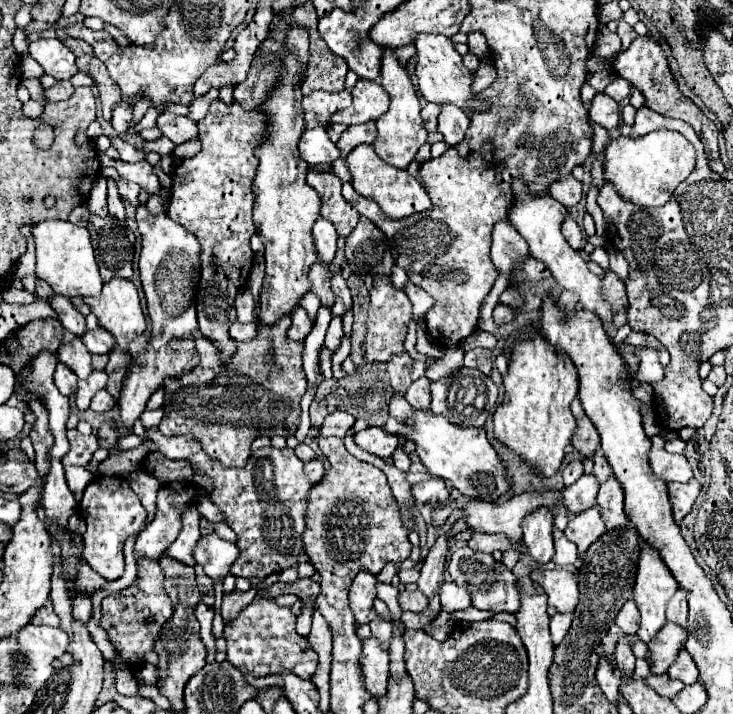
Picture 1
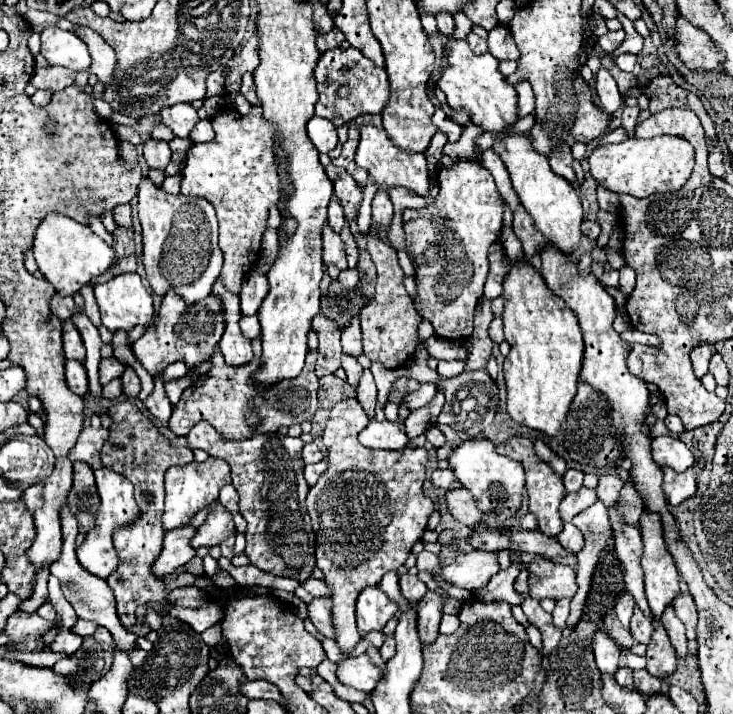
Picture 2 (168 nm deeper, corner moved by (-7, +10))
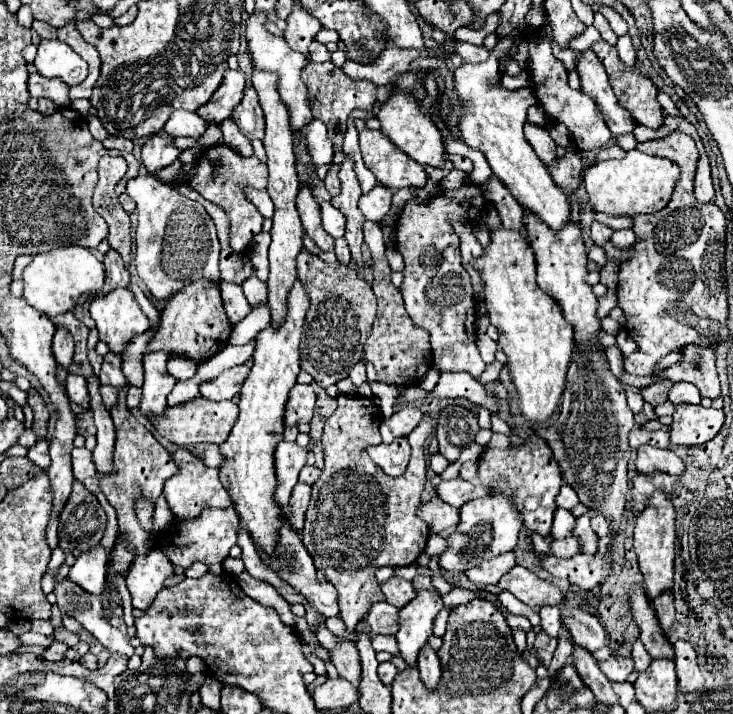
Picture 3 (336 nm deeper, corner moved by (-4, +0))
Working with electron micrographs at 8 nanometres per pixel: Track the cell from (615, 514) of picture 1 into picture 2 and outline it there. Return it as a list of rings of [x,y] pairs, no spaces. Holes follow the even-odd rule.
[[[616,506],[610,508],[610,520],[612,520],[612,528],[616,530],[616,556],[618,562],[622,566],[622,574],[624,574],[624,584],[626,590],[634,596],[636,606],[650,618],[654,620],[654,614],[648,608],[646,596],[644,596],[644,570],[640,566],[642,560],[642,538],[640,532],[634,526],[626,526],[620,522]]]

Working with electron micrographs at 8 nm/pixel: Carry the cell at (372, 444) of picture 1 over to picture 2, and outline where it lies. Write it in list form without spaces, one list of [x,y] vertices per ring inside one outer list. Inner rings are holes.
[[[372,420],[366,430],[360,432],[360,444],[372,450],[400,450],[408,444],[408,436],[404,432],[404,422],[388,422],[388,420]]]

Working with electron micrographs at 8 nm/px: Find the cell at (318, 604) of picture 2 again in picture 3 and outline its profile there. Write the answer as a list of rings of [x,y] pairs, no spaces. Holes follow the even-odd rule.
[[[335,636],[337,644],[335,648],[329,650],[331,662],[335,664],[337,672],[347,678],[351,684],[359,684],[359,676],[361,676],[361,668],[359,668],[359,652],[355,648],[353,642]]]

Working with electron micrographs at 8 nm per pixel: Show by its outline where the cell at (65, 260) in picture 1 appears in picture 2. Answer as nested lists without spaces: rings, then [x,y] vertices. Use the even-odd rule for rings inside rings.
[[[50,214],[36,230],[34,258],[44,280],[48,280],[60,296],[76,294],[92,278],[104,274],[114,262],[114,250],[106,246],[86,224],[78,224],[66,216]]]

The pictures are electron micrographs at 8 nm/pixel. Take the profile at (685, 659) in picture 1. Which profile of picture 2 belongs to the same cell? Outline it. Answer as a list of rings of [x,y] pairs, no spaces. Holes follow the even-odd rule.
[[[672,604],[666,606],[664,614],[660,616],[660,622],[662,622],[662,626],[664,626],[666,632],[668,632],[670,642],[672,642],[672,646],[674,646],[676,652],[678,652],[678,658],[686,658],[686,656],[688,656],[688,640],[686,640],[686,636],[684,636],[684,624],[682,624],[680,618],[676,616]]]

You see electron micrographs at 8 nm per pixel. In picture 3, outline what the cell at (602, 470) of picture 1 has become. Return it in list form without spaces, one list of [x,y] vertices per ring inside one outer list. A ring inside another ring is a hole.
[[[597,512],[597,514],[591,518],[591,526],[593,526],[593,530],[599,534],[599,538],[609,536],[609,520],[607,520],[603,514]]]

